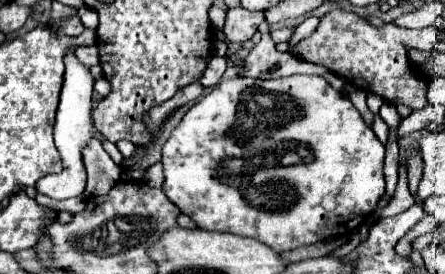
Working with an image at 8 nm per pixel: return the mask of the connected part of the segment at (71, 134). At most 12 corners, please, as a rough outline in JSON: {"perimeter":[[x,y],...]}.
{"perimeter":[[64,55],[54,143],[64,169],[36,191],[56,201],[84,193],[82,149],[96,137],[94,75]]}

